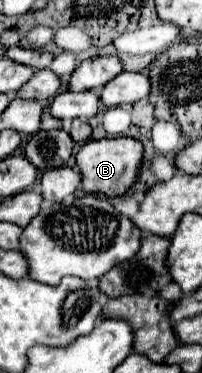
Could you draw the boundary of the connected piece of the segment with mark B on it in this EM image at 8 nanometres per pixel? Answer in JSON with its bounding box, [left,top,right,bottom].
[77,138,143,198]

